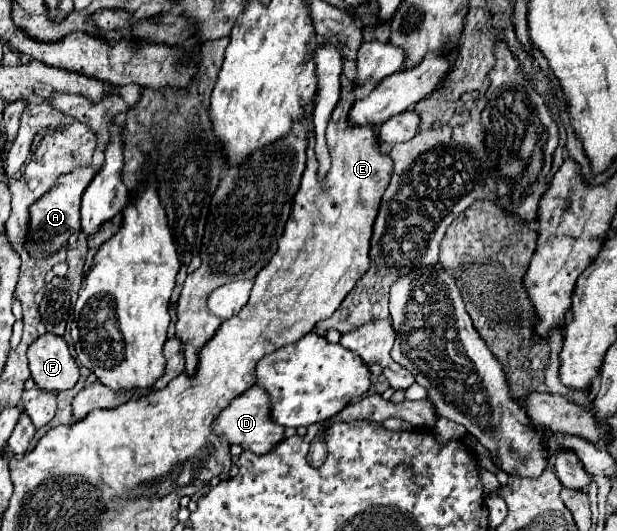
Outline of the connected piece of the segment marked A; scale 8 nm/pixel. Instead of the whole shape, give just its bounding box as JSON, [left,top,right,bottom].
[27,166,97,258]

